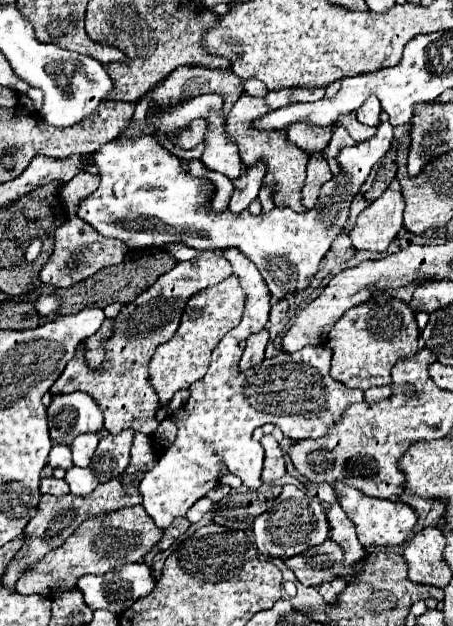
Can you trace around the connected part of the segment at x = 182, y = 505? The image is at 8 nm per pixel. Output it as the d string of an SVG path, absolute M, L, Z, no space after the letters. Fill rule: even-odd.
M229 248L223 250L223 256L231 262L233 274L239 278L243 290L247 292L247 304L241 324L225 334L225 338L213 350L207 374L191 384L191 398L183 404L183 408L171 414L177 426L175 442L139 484L143 508L161 530L169 528L177 516L185 516L199 498L203 498L220 482L221 466L227 466L229 472L239 476L243 486L251 490L257 490L263 484L261 468L265 452L263 446L253 440L253 430L257 426L269 422L277 424L283 434L293 440L321 438L331 428L331 424L339 420L347 406L363 400L359 390L351 390L329 376L333 352L325 344L307 346L301 352L287 354L285 370L257 370L259 366L253 366L247 372L239 370L239 358L243 354L239 343L267 324L271 292L255 264L251 264L243 252ZM287 378L295 380L289 380L287 384Z

